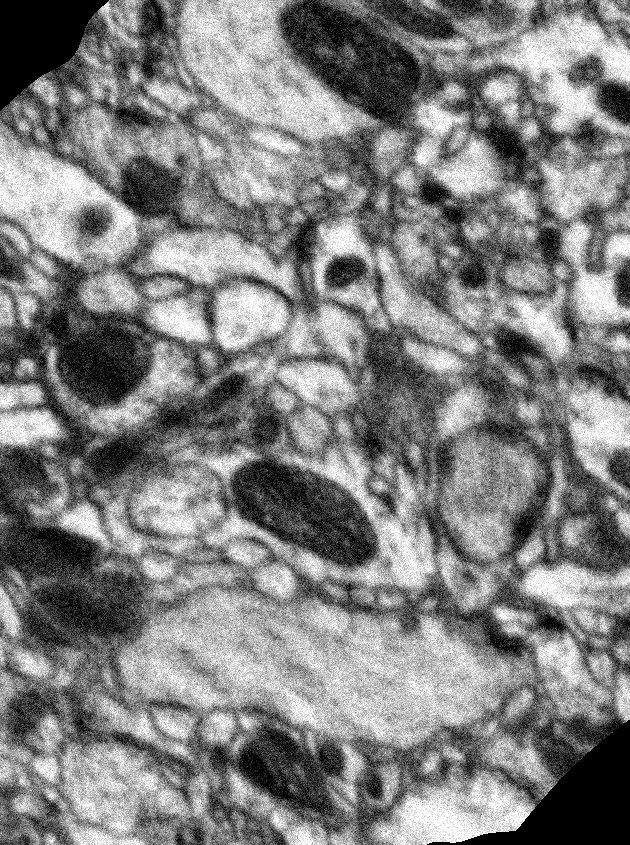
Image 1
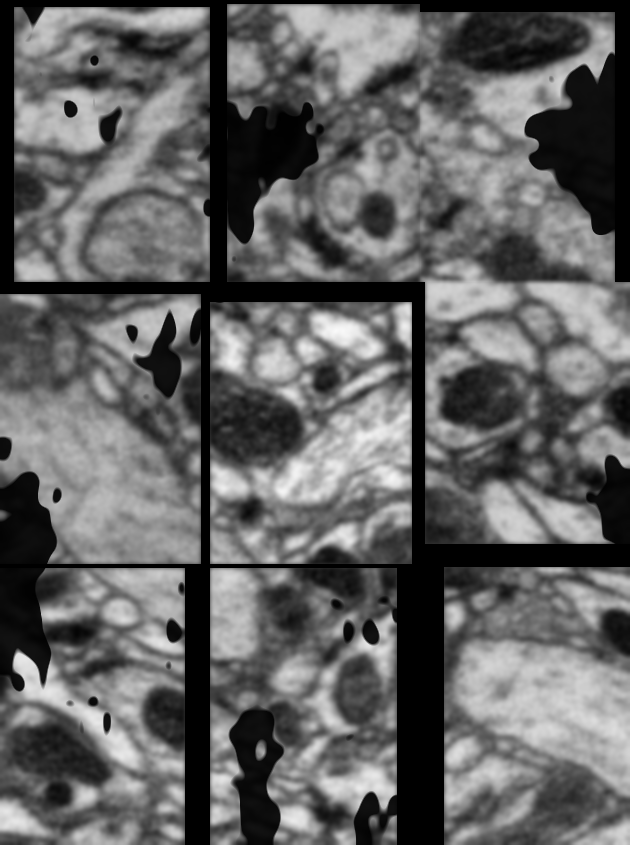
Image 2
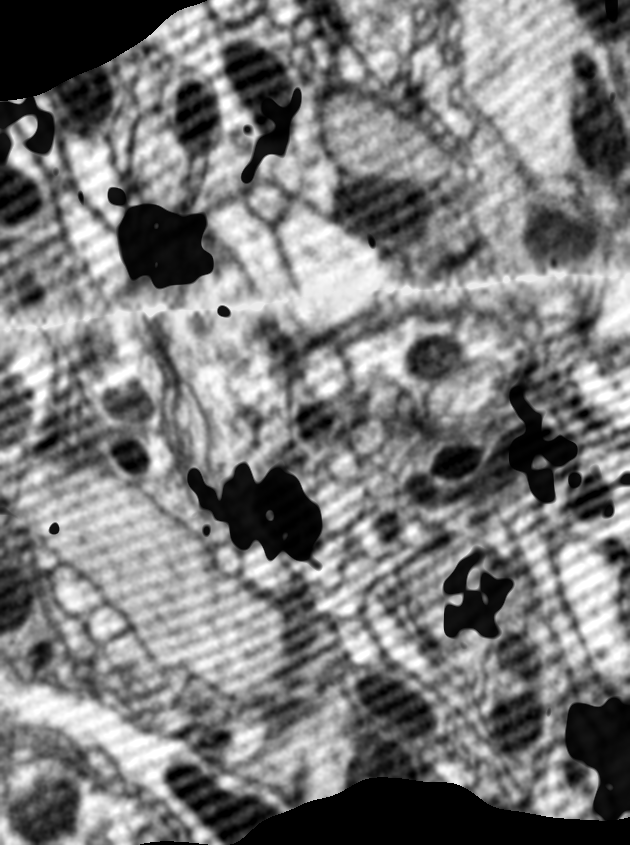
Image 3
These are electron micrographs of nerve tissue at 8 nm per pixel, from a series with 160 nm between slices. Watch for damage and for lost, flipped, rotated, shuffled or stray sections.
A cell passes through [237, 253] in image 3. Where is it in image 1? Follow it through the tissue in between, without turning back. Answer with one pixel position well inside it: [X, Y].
[184, 317]

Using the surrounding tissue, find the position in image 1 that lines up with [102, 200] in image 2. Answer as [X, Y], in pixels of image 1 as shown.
[533, 490]

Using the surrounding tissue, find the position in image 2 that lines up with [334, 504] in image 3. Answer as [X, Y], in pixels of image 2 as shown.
[249, 372]

